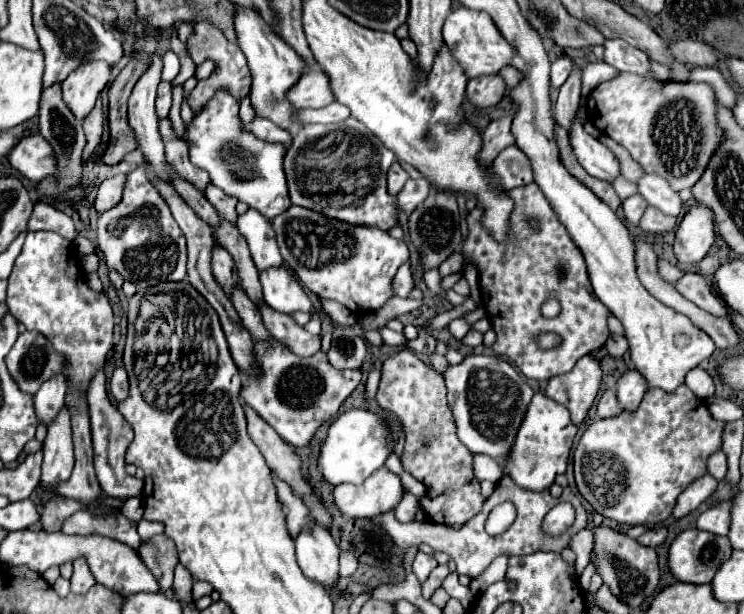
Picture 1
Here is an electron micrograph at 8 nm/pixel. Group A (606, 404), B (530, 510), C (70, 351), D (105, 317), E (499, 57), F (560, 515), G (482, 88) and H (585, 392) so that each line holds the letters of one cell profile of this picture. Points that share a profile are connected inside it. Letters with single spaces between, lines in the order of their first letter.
A
B
C D
E
F
G
H

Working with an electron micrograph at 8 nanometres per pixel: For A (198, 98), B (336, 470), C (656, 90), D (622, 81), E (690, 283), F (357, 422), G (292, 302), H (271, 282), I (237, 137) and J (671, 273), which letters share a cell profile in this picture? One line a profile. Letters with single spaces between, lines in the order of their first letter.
A
B F
C D
E
G H
I
J

